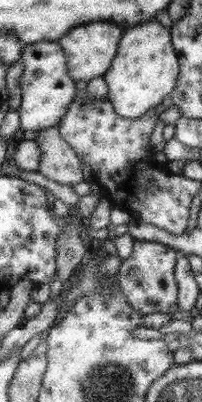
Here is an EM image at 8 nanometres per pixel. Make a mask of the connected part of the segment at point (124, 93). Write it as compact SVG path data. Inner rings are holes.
M151 19L134 28L127 28L122 36L112 67L103 77L108 84L110 100L118 115L126 119L140 119L171 95L181 72L179 54L173 44L173 35L162 23Z

